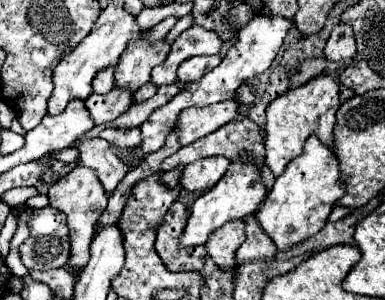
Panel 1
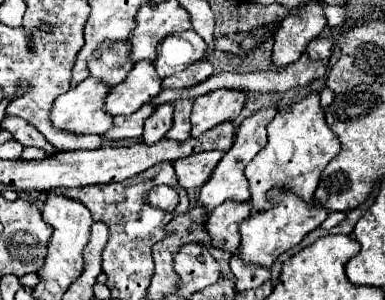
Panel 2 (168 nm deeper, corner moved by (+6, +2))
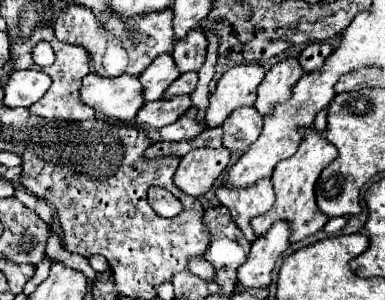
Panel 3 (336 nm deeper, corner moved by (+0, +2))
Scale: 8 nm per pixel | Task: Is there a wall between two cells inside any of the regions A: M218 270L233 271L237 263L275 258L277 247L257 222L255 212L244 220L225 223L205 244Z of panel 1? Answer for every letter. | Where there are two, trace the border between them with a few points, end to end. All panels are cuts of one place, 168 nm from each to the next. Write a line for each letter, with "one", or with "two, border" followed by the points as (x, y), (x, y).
A: two, border (244, 220), (245, 238), (235, 253), (235, 260), (237, 262)

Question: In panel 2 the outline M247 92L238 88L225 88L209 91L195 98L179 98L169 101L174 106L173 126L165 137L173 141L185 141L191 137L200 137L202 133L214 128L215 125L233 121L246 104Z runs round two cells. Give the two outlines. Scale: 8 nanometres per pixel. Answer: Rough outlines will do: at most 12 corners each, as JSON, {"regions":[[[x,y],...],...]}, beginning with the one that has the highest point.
{"regions":[[[225,88],[195,97],[191,137],[236,119],[246,93]],[[179,98],[173,126],[165,137],[185,141],[191,136],[191,113],[195,98]]]}

